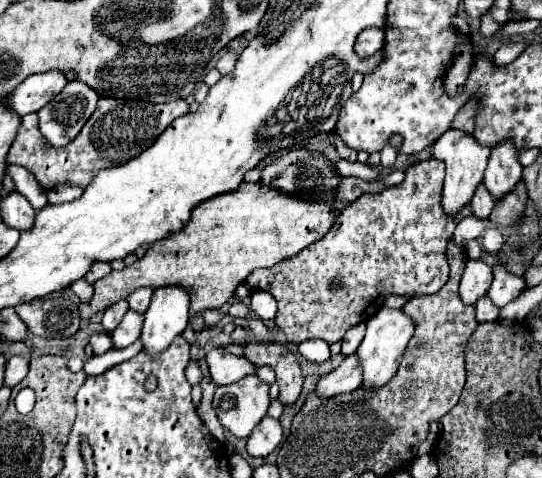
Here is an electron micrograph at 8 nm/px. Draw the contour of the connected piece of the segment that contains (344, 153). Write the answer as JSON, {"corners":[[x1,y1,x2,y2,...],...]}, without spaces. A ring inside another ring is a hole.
{"corners":[[332,130,332,132,330,132,330,135,335,140,336,150,343,159,350,162,357,161,358,152,356,152,356,150,348,148,348,146,346,146,346,144,344,144,344,142,340,140,340,137,338,136,338,134,336,134,335,130]]}

